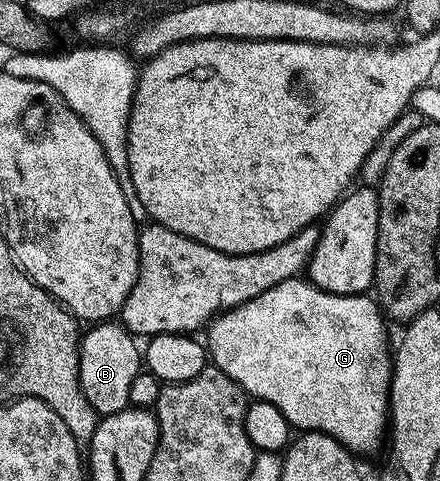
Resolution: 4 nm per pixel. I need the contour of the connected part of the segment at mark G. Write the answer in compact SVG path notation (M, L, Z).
M297 278L282 282L229 312L221 312L206 329L206 352L211 363L230 374L249 397L278 406L293 429L331 436L363 458L379 448L381 451L390 424L390 348L388 352L384 324L382 309L371 295L339 296Z

